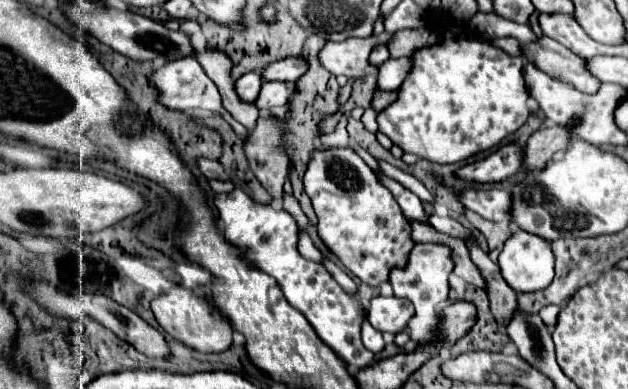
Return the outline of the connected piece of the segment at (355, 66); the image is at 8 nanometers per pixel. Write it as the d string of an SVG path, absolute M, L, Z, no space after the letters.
M350 37L344 41L326 41L326 45L318 51L318 59L322 67L328 69L332 75L362 77L364 69L368 67L368 55L374 43L376 43L374 37L368 39Z

